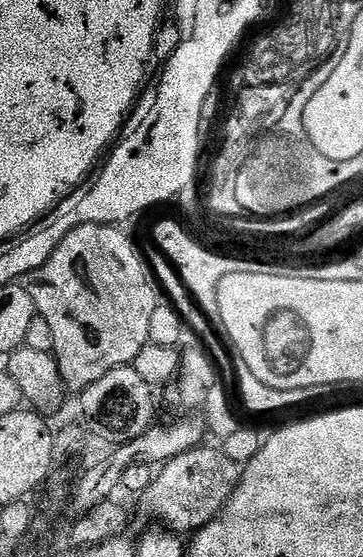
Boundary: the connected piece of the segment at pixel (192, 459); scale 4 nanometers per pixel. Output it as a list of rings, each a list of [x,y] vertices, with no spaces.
[[[199,447],[176,455],[154,474],[154,482],[141,494],[140,501],[172,533],[193,535],[203,529],[230,502],[240,480],[240,465],[221,448]]]

